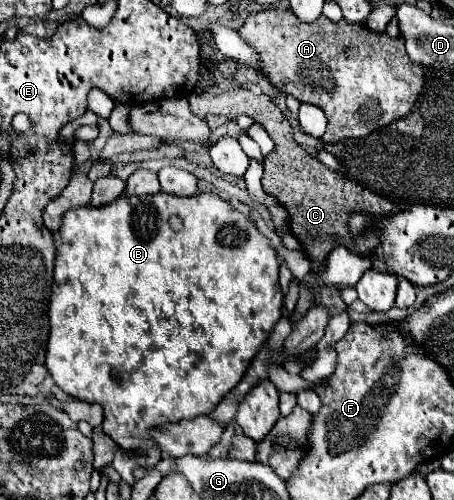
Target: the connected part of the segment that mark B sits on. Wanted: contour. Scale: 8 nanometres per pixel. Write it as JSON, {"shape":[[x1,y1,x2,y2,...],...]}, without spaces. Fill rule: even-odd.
{"shape":[[168,193,156,195,120,195,114,203,102,207,78,207,66,211,60,225,60,245,56,249,56,267,52,281,52,295,48,303,48,321,50,335,46,343,46,369,52,375,54,383,68,395,98,403,104,407,102,429,112,437,124,451,138,451,142,447,152,447,150,431,162,423,178,423,182,419,192,419,198,415,208,415,218,401,238,385,244,371,248,369,254,355,264,345,268,333,280,319,282,309,282,291,278,285,278,257,270,247,270,241,256,229,256,225,236,211,230,203,212,193,198,193,192,197,174,197],[170,217,182,219,182,229,174,231,168,223]]}

